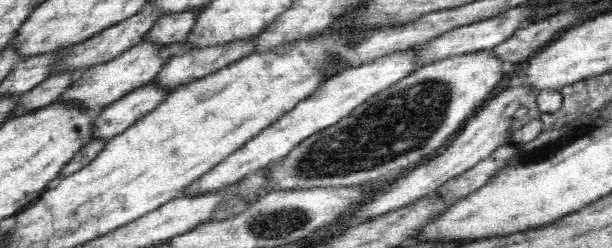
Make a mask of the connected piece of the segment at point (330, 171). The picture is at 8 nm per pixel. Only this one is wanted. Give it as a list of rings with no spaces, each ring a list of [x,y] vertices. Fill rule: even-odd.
[[[478,50],[478,52],[446,57],[416,68],[404,80],[400,79],[396,86],[390,86],[388,90],[376,94],[376,98],[366,100],[342,122],[312,134],[310,138],[306,138],[296,146],[288,156],[281,159],[280,164],[272,165],[266,176],[268,184],[262,190],[258,190],[256,196],[252,196],[250,200],[230,198],[228,202],[220,204],[212,214],[212,218],[206,221],[221,221],[236,216],[252,201],[270,191],[359,185],[370,180],[378,180],[380,176],[384,176],[394,168],[402,166],[406,168],[408,164],[414,164],[418,160],[429,159],[446,146],[446,142],[457,135],[467,120],[483,106],[484,100],[489,98],[492,90],[498,86],[498,82],[504,76],[502,63],[502,59],[498,59],[494,51]]]

